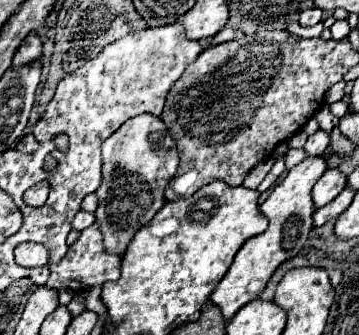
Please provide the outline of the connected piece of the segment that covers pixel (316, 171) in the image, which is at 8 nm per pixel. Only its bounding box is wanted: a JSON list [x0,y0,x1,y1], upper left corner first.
[210,155,328,319]

